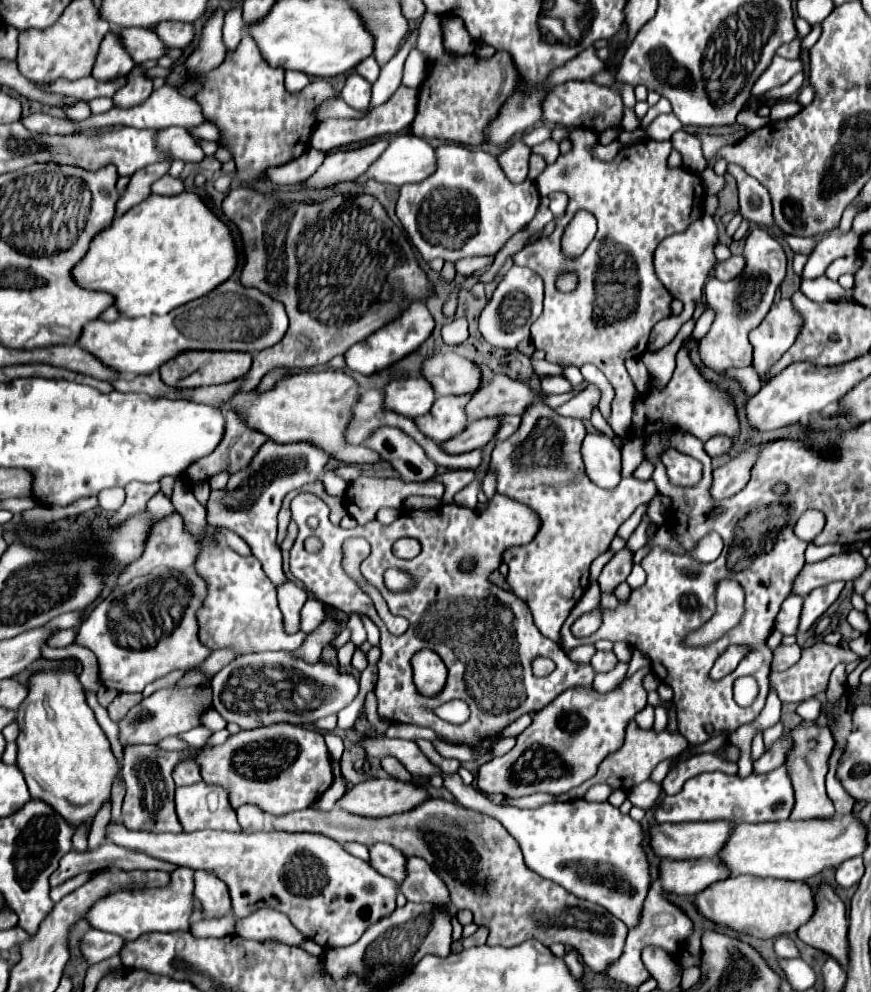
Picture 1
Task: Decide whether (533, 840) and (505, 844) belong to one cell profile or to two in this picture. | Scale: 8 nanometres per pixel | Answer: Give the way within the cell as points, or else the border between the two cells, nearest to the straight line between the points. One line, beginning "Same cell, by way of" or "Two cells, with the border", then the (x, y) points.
Two cells, with the border (483, 812), (486, 815), (495, 817), (506, 827), (508, 833), (511, 833), (519, 843), (525, 866), (544, 879)

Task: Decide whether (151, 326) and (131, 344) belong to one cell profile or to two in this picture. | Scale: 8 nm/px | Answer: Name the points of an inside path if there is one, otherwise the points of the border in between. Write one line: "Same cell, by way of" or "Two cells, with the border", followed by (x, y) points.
Same cell, by way of (141, 335)

